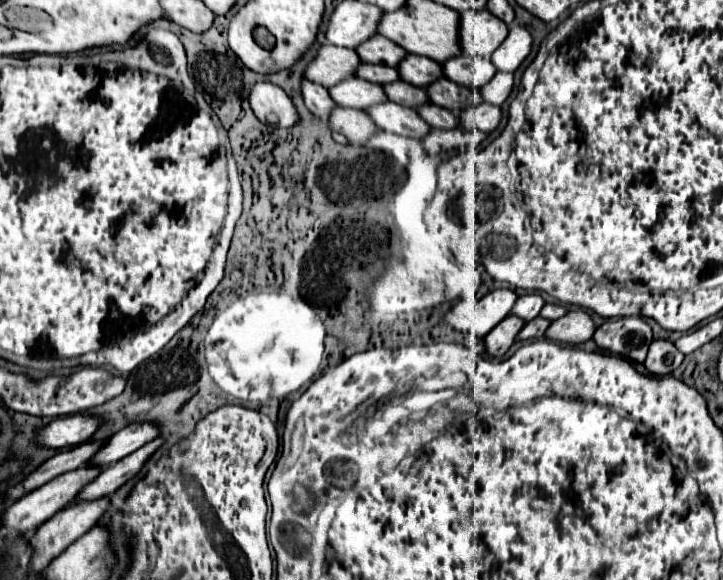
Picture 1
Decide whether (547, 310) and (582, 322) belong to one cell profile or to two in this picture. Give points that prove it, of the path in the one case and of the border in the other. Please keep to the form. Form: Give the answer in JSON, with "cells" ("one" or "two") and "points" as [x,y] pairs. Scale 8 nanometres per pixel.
{"cells":"two","points":[[551,322],[555,321],[556,319],[560,319],[560,317],[564,317],[564,315],[567,315],[571,308]]}

